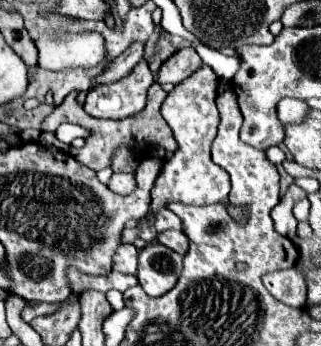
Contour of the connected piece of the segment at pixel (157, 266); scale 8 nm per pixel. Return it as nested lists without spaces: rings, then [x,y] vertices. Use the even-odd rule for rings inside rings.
[[[154,243],[138,253],[138,281],[150,297],[168,293],[182,273],[182,255]]]

